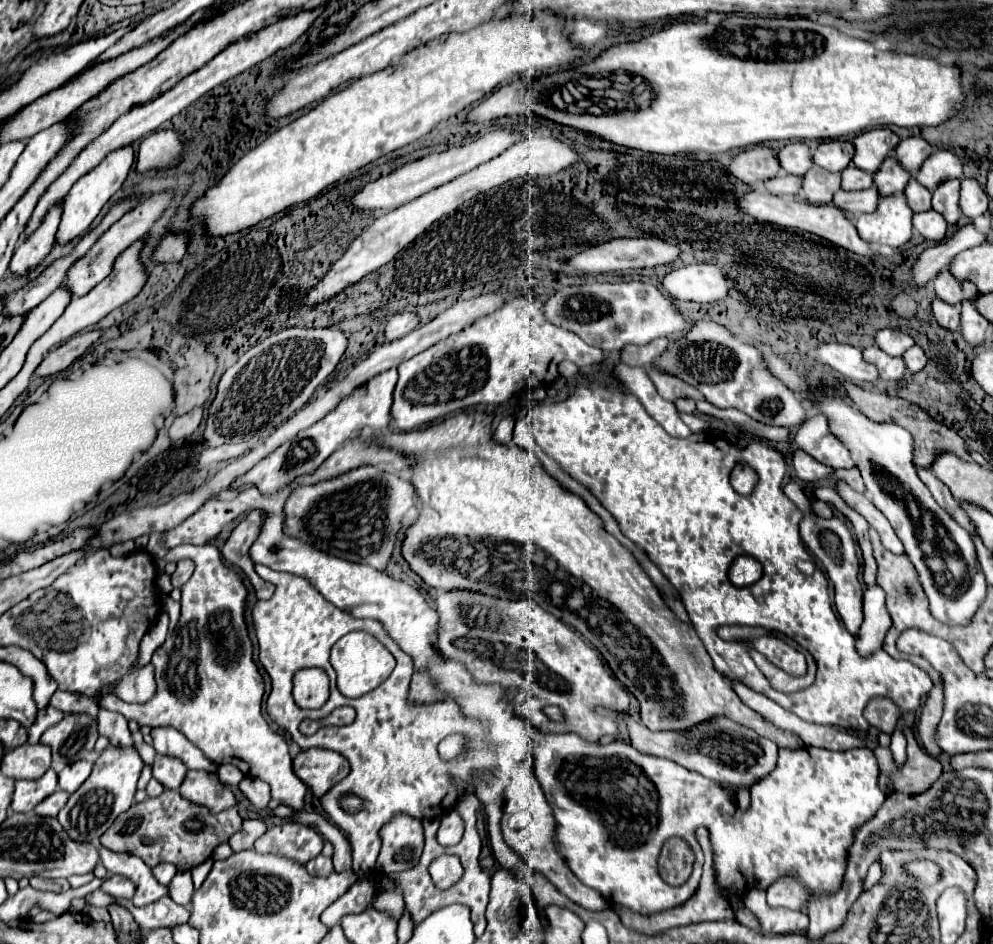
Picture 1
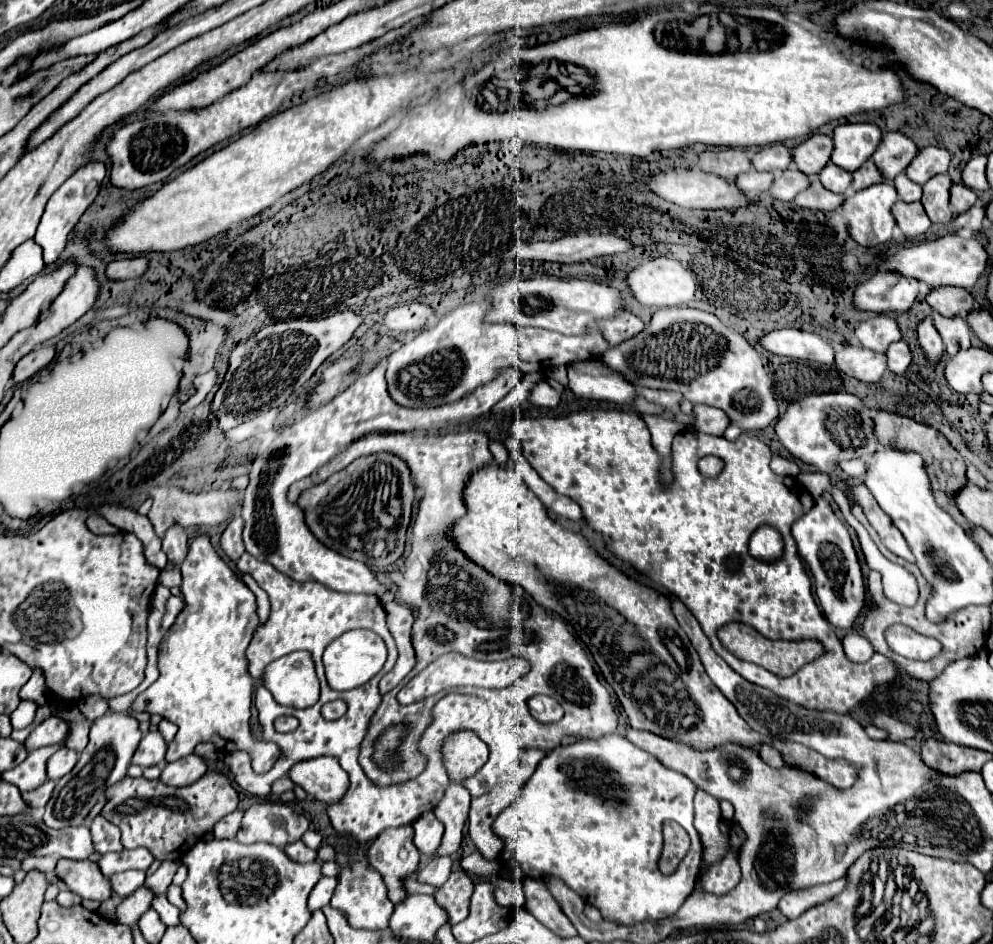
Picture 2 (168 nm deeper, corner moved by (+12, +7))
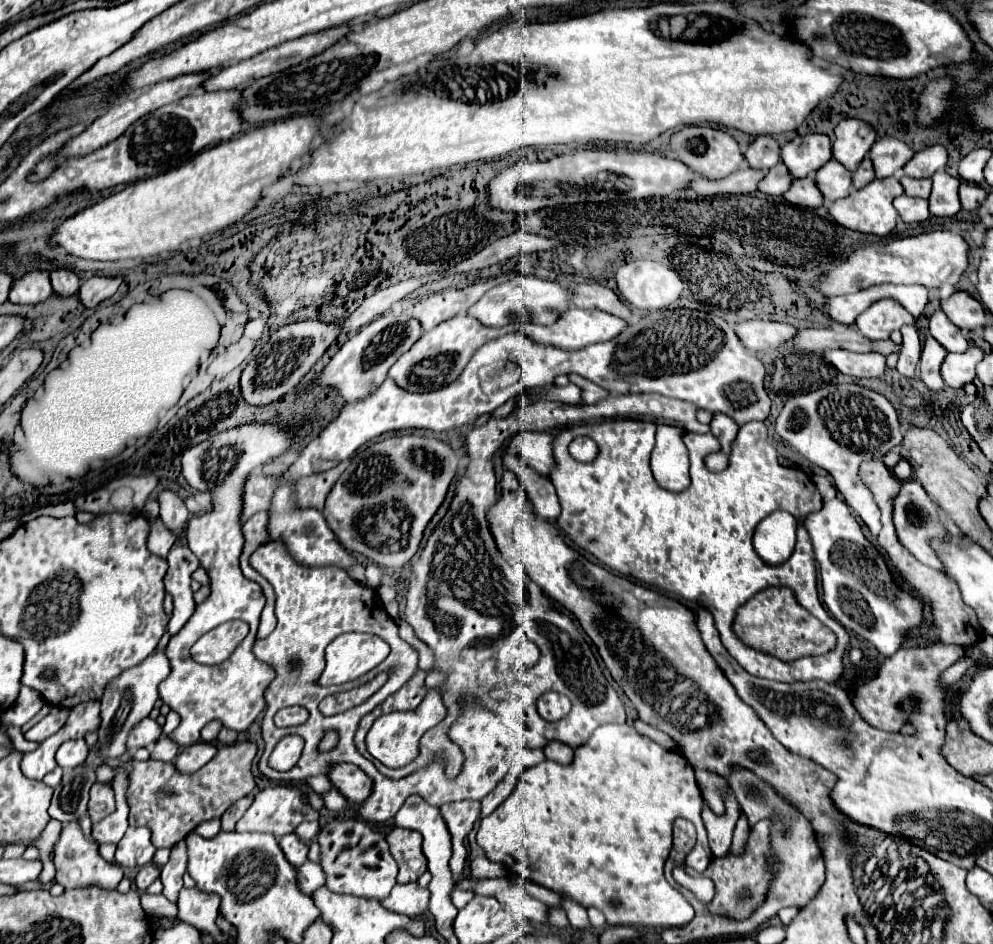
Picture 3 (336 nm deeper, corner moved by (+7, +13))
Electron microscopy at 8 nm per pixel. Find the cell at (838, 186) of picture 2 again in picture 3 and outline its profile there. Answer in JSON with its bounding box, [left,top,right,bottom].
[815,159,851,203]

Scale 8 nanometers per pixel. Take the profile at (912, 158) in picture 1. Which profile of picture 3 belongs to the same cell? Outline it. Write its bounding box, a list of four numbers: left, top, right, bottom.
[869,137,913,179]

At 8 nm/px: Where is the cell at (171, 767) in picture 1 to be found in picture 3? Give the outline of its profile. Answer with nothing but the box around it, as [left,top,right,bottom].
[127,717,163,749]

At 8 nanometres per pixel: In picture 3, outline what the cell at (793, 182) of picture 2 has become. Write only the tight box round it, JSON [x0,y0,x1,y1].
[757,163,793,197]

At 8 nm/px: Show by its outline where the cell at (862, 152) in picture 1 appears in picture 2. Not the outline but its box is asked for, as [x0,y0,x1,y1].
[832,123,880,171]

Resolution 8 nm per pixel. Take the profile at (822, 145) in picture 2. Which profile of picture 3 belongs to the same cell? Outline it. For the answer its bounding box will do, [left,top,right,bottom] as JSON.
[781,133,831,177]

